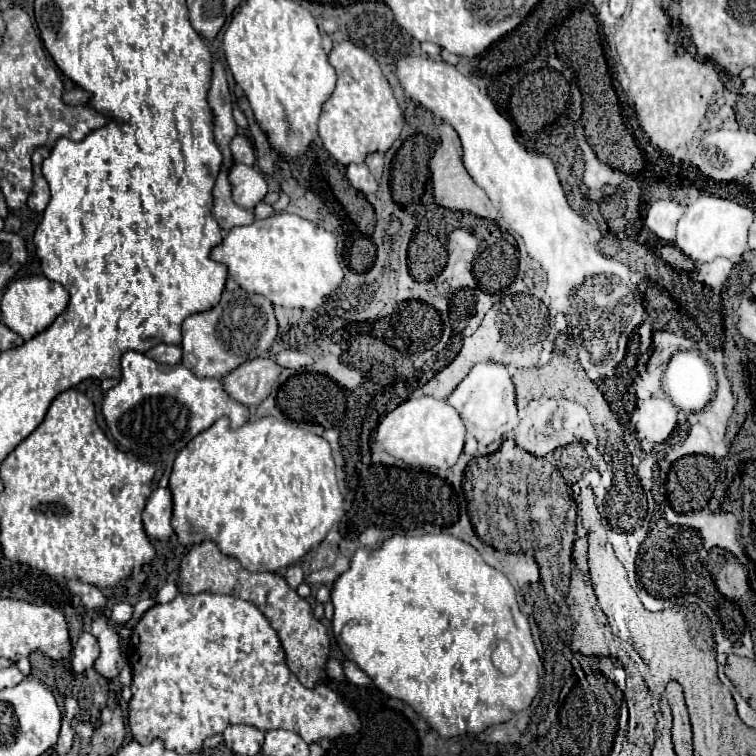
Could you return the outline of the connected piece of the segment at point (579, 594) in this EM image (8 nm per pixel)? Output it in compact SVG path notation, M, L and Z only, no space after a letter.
M586 537L574 541L572 559L574 559L574 575L572 575L572 581L570 581L568 595L566 595L566 603L568 603L568 609L570 609L570 619L574 623L572 645L570 647L572 647L572 651L578 651L582 655L608 655L608 645L624 645L624 643L616 635L612 635L610 625L606 623L606 615L598 607L596 595L592 591L588 570L588 545L586 545Z

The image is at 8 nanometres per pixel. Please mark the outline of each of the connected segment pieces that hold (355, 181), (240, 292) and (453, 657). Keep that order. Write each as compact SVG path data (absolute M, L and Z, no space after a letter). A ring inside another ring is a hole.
M362 163L362 165L348 165L348 169L346 169L346 177L350 179L350 183L352 183L352 187L354 189L358 189L360 193L374 193L376 189L378 189L378 183L376 183L376 179L372 177L372 173L370 173L370 169Z
M236 289L234 293L224 291L222 301L216 307L204 313L194 313L182 323L182 365L196 377L222 379L238 365L264 355L276 335L278 323L274 317L274 307L266 297L244 289Z
M442 533L440 535L418 535L418 537L394 535L394 537L386 539L382 543L382 547L376 551L364 549L364 547L356 549L350 569L346 573L342 573L332 587L332 604L334 605L332 631L338 636L338 641L346 647L346 657L350 661L354 661L374 681L374 685L382 693L414 707L414 711L418 715L422 715L428 721L428 725L434 731L438 731L440 737L444 737L444 739L450 739L454 735L462 735L462 733L480 733L480 731L488 729L490 725L506 723L512 719L514 713L526 709L532 703L534 695L538 693L540 657L534 647L534 639L530 635L530 625L528 625L526 617L524 617L524 637L522 637L520 625L516 625L516 621L514 621L512 607L518 607L518 603L516 603L516 591L514 591L512 583L508 581L508 577L504 573L500 573L498 569L484 563L480 553L472 545L460 541L452 535L442 535Z

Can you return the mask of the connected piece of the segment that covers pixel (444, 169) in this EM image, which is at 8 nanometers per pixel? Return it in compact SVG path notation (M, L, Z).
M448 123L440 125L440 147L436 149L432 161L430 161L430 171L432 171L432 185L434 185L434 199L438 205L454 211L468 211L478 217L486 219L496 219L496 209L490 203L488 195L474 183L474 179L468 175L462 163L462 145L458 139L458 133L454 127Z

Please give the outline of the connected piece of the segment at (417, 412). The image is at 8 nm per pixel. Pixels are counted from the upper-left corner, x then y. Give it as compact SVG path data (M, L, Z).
M413 393L408 398L408 401L400 403L394 411L390 411L390 413L380 421L380 425L378 425L376 430L375 439L371 443L371 460L374 464L400 467L401 469L420 470L438 475L445 481L448 481L448 483L454 487L454 491L458 493L458 487L462 489L465 467L472 457L464 454L462 451L462 449L464 449L464 439L465 442L470 439L477 441L477 451L480 451L480 443L478 443L478 440L474 437L467 436L466 427L464 427L464 423L462 423L462 417L458 415L458 411L454 411L454 407L450 407L450 405L446 403L446 399L434 399L432 395L414 397Z

